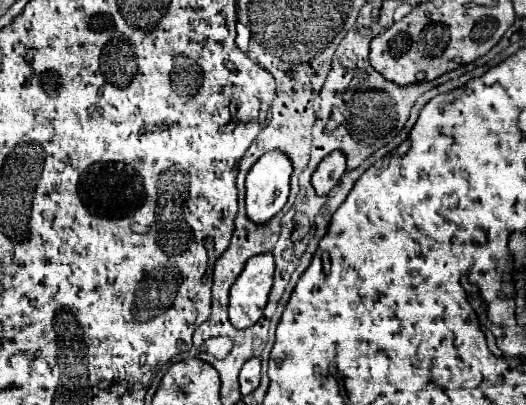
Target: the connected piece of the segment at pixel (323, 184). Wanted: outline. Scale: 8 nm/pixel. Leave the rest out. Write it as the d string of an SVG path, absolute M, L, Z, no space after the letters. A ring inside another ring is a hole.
M342 152L328 154L312 174L312 186L318 196L328 196L334 186L338 186L340 176L346 170L346 158Z

